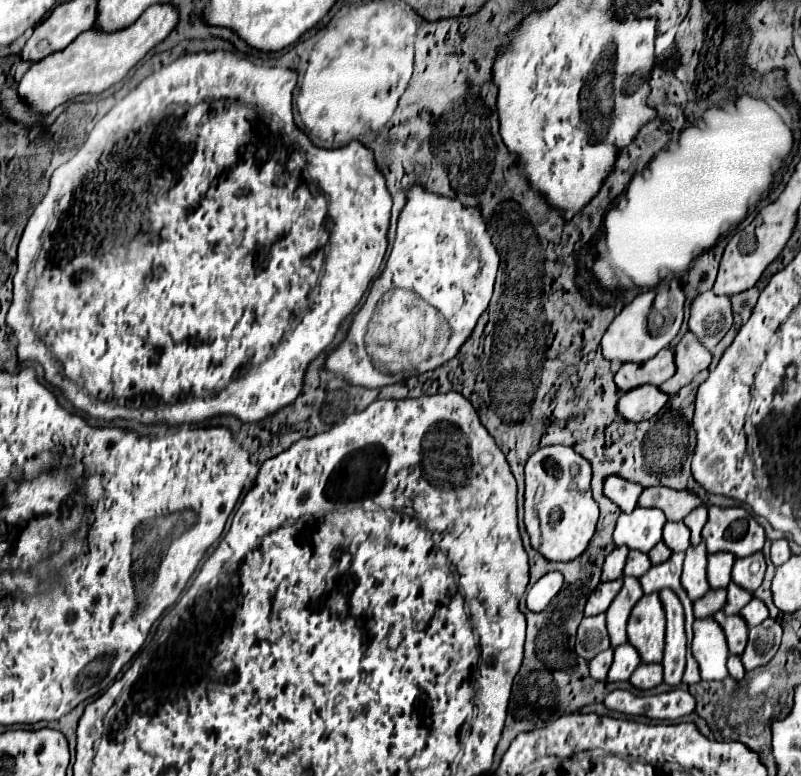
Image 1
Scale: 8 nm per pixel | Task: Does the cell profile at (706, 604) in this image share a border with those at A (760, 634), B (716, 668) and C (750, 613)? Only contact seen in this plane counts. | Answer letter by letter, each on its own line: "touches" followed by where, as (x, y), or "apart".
A: apart
B: touches (703, 617)
C: apart

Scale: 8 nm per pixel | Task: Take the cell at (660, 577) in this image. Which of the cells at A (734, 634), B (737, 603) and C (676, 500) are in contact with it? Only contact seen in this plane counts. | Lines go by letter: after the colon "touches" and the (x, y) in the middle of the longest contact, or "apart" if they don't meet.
A: apart
B: apart
C: apart

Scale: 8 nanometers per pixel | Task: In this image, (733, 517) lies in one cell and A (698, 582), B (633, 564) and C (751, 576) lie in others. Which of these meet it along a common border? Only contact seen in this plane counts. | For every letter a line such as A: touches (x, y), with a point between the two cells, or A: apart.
A: touches (706, 547)
B: apart
C: touches (749, 554)

